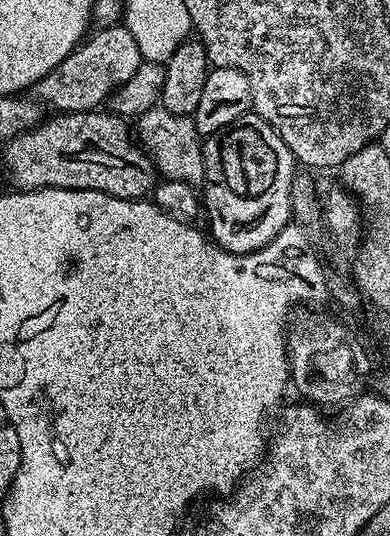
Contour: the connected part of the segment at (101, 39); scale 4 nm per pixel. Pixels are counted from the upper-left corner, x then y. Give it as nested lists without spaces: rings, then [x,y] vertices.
[[[124,24],[101,27],[76,46],[60,65],[37,81],[30,90],[35,94],[35,99],[61,113],[95,110],[109,99],[120,84],[135,75],[143,60],[136,40]]]

